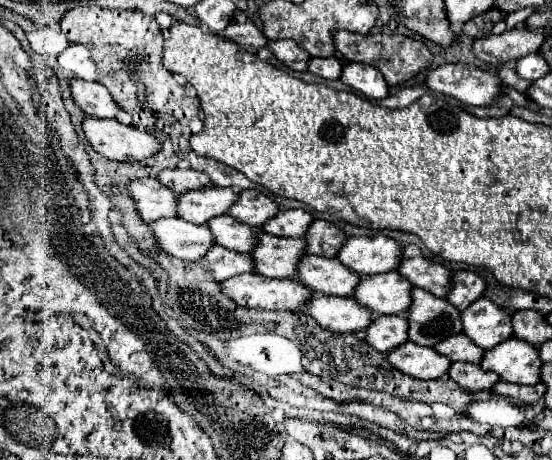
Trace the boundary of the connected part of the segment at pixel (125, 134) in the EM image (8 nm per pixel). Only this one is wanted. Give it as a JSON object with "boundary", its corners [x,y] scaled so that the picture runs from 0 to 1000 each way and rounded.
{"boundary":[[[154,252],[147,278],[165,322],[197,348],[248,352],[288,330],[288,309],[274,291],[252,287],[241,274],[226,274],[208,257],[176,261]]]}

